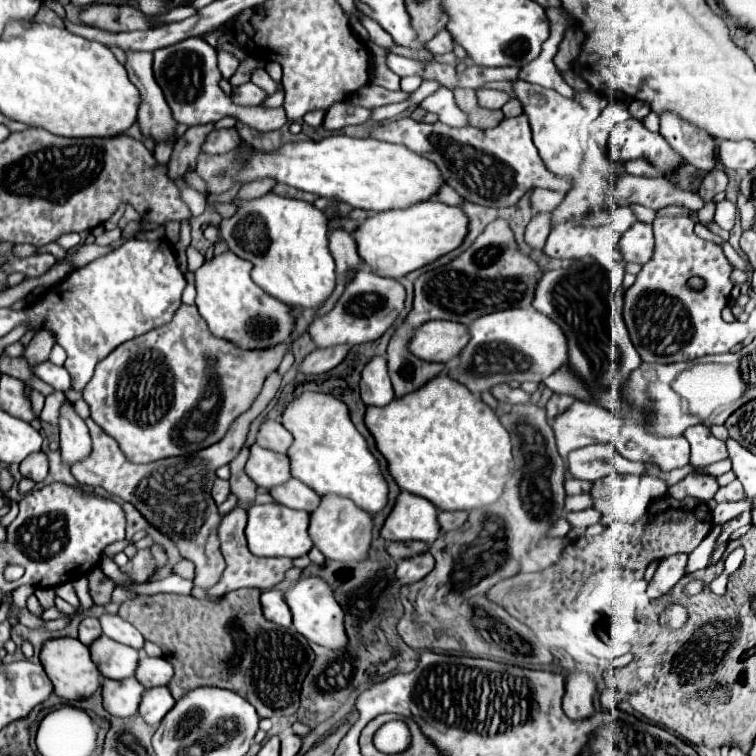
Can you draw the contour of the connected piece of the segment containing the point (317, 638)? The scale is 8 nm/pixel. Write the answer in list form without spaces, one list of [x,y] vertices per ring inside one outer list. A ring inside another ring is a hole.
[[[308,577],[300,579],[288,593],[286,593],[288,607],[294,617],[294,627],[298,633],[302,633],[308,641],[322,645],[326,649],[344,649],[348,645],[348,635],[344,631],[344,615],[342,609],[338,607],[334,593],[326,581],[320,577]]]

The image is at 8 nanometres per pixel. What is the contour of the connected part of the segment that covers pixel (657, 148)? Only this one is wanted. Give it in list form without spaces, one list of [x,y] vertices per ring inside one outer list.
[[[628,119],[612,129],[612,143],[608,145],[610,157],[614,161],[632,161],[638,157],[648,157],[656,167],[668,175],[674,167],[682,165],[684,159],[670,151],[666,139],[660,133],[650,133],[640,121]]]

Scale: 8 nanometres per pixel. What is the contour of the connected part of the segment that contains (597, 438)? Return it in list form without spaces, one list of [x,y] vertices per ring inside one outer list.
[[[578,401],[552,421],[558,453],[566,455],[592,443],[614,443],[620,431],[618,417],[594,403]]]

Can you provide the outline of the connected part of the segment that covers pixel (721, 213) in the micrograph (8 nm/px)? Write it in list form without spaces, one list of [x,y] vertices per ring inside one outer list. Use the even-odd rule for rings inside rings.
[[[720,201],[718,205],[716,205],[716,217],[714,217],[714,221],[722,227],[722,229],[726,229],[726,231],[730,231],[732,227],[734,227],[734,219],[736,219],[736,205],[734,203],[730,203],[730,201]]]

